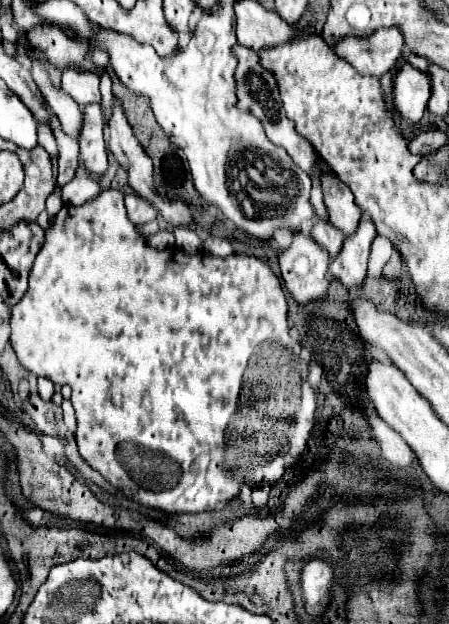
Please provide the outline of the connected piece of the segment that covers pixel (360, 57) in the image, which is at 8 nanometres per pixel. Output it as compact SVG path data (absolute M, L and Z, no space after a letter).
M377 30L371 36L343 36L333 44L333 52L347 60L361 76L383 76L403 54L399 30Z

